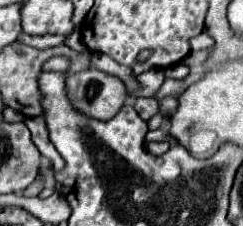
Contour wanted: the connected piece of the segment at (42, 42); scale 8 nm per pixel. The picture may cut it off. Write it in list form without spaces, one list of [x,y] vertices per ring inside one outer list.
[[[19,34],[19,42],[21,44],[29,44],[35,48],[49,48],[49,46],[59,46],[63,44],[65,36],[27,36],[27,34]]]

